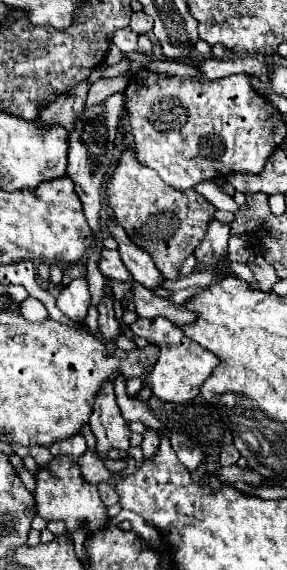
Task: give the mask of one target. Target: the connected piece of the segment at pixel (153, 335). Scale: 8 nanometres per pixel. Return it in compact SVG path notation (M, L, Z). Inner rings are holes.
M139 317L135 323L131 323L131 329L137 337L145 337L149 339L149 343L159 347L159 359L155 363L155 371L145 379L145 385L151 387L155 397L163 401L171 401L171 403L185 403L185 401L195 399L195 395L199 393L199 387L213 373L219 359L211 351L189 341L177 325L173 325L171 321L163 317L157 317L155 323L151 319Z

